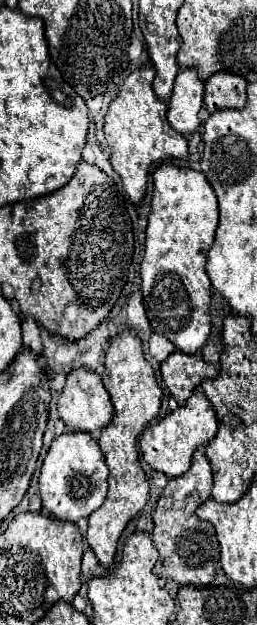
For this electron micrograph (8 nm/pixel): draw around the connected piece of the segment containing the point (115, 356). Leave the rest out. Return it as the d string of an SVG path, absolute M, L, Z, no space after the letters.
M131 330L119 332L115 338L109 338L109 346L105 350L105 372L103 384L113 402L113 418L107 428L101 430L99 446L105 454L105 462L109 466L109 492L105 504L97 508L89 516L89 530L87 530L87 544L97 554L97 560L109 568L115 558L117 540L127 526L127 522L143 510L149 500L149 482L139 464L137 452L137 438L143 428L157 418L161 406L161 388L155 380L153 366L143 356L143 342Z

